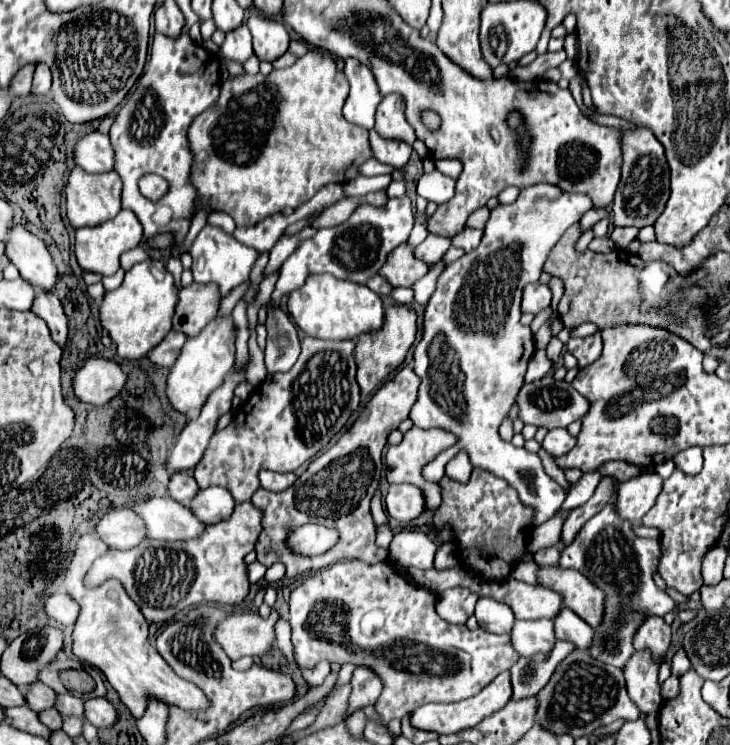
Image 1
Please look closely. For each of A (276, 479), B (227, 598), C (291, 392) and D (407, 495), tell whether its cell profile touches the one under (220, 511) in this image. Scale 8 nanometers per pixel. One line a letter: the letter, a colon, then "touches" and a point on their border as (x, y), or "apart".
A: apart
B: touches (224, 519)
C: touches (221, 487)
D: apart

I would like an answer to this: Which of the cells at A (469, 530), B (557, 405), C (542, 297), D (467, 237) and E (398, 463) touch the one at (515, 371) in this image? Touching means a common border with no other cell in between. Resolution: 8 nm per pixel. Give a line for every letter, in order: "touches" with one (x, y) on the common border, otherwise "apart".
A: touches (511, 487)
B: touches (517, 392)
C: touches (522, 294)
D: touches (479, 242)
E: touches (441, 429)

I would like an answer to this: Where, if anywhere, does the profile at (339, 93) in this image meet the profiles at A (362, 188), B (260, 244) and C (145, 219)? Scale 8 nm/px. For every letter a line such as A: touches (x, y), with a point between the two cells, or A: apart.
A: touches (350, 179)
B: touches (259, 222)
C: touches (191, 152)

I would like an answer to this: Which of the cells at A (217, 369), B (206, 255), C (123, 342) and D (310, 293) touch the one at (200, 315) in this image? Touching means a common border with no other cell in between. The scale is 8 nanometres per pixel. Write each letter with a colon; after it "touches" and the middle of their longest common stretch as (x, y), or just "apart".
A: touches (201, 330)
B: touches (210, 283)
C: touches (174, 309)
D: apart

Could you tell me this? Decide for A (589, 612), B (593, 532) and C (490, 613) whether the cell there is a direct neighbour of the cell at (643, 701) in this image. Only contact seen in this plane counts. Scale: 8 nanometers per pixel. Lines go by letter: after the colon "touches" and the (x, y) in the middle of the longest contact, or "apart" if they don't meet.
A: apart
B: touches (629, 660)
C: apart

